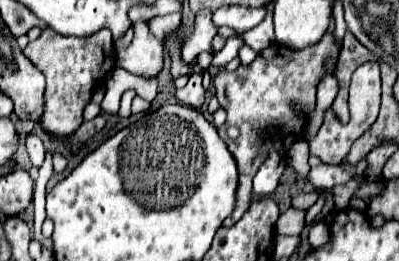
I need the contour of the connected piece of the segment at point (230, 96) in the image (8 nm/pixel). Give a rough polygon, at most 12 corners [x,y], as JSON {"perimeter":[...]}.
{"perimeter":[[333,34],[221,68],[217,132],[239,170],[233,226],[269,150],[305,134]]}

